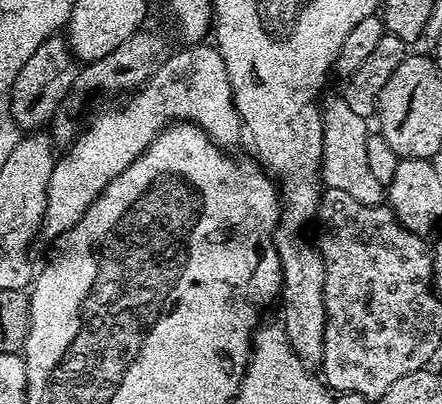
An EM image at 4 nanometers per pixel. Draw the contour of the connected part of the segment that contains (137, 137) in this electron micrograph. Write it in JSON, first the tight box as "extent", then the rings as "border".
{"extent":[42,43,241,239],"border":[[[191,43],[183,48],[187,49],[181,50],[180,53],[172,52],[164,65],[140,89],[134,90],[126,98],[128,101],[120,109],[107,109],[100,117],[93,118],[91,126],[84,133],[82,130],[75,140],[62,150],[49,179],[42,236],[58,239],[63,236],[64,231],[75,226],[82,219],[84,211],[95,202],[101,190],[114,177],[121,175],[121,171],[125,171],[125,167],[129,167],[129,163],[133,163],[133,159],[137,159],[137,155],[141,155],[145,147],[153,143],[159,132],[172,123],[189,121],[198,125],[220,147],[231,147],[227,145],[233,145],[238,141],[239,133],[241,134],[239,112],[231,100],[229,75],[225,71],[225,63],[218,49],[211,43]]]}

